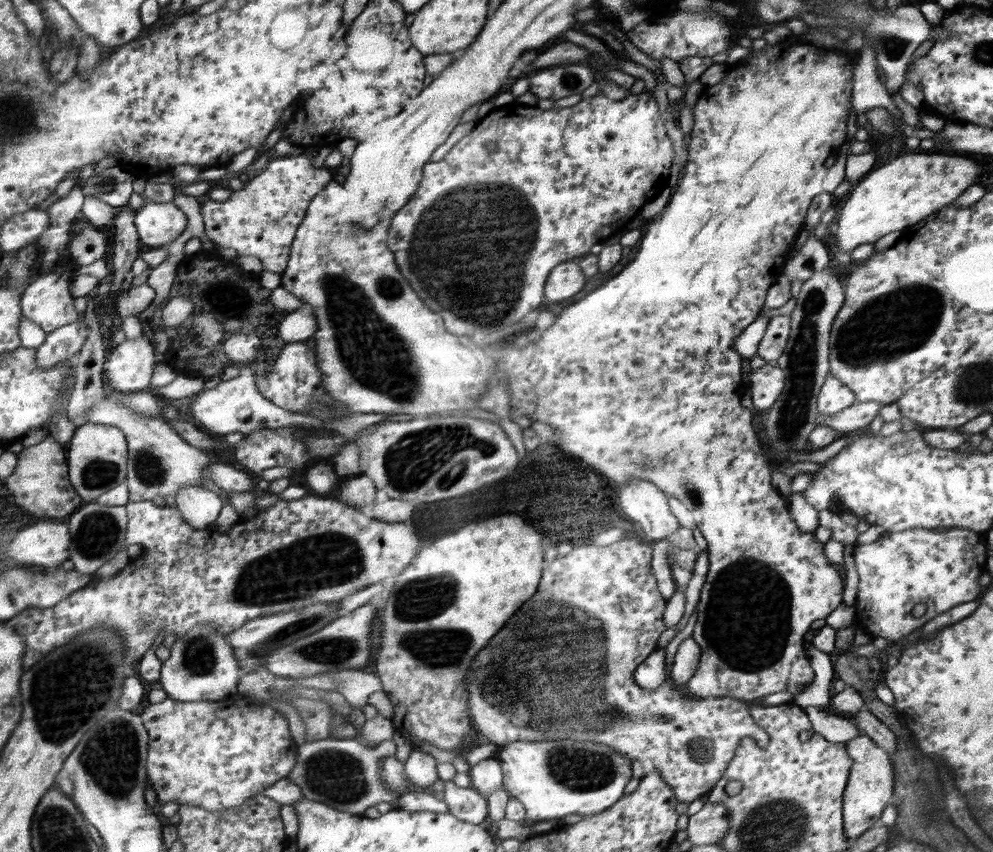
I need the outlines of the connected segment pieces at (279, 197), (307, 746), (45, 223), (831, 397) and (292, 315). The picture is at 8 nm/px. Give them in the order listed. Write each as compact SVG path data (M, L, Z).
M285 156L270 162L266 169L251 177L248 184L243 184L242 189L232 192L228 200L216 202L208 200L201 206L204 231L208 238L224 248L233 248L237 256L256 256L263 266L264 271L282 273L290 261L292 244L295 242L296 230L304 221L308 206L313 196L326 187L332 180L330 172L316 172L312 166L314 160L306 156Z
M333 736L328 738L306 742L297 746L296 766L292 769L287 777L295 782L303 792L303 796L311 801L318 801L324 803L326 806L331 806L339 811L347 812L353 815L362 815L370 806L374 806L379 802L388 802L390 805L395 804L400 794L393 790L388 790L383 784L380 776L380 762L381 758L387 756L396 756L397 744L392 740L385 740L378 743L375 747L368 746L357 738L336 739Z
M30 210L18 214L4 224L1 231L1 245L8 253L22 250L28 244L39 241L39 238L52 226L48 210Z
M828 376L819 394L821 415L833 415L856 403L855 394L839 378Z
M306 308L296 309L288 312L280 322L277 336L282 338L285 343L306 342L308 338L315 336L317 325L317 318L313 312L308 312Z

